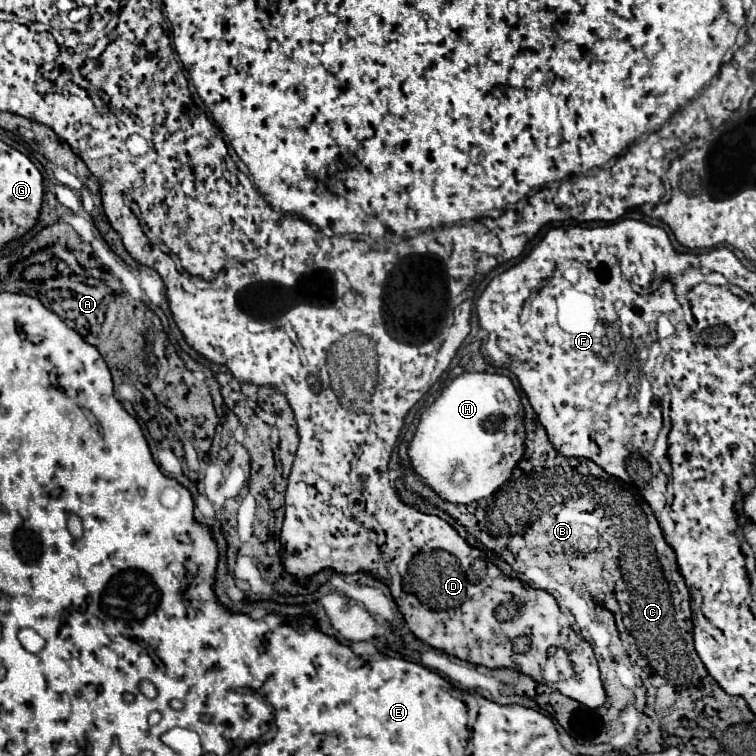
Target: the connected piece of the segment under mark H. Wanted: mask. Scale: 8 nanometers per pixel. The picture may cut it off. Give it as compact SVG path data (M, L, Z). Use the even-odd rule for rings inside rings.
M463 372L425 410L409 446L413 468L453 504L471 504L491 496L513 472L525 452L523 404L505 374Z

